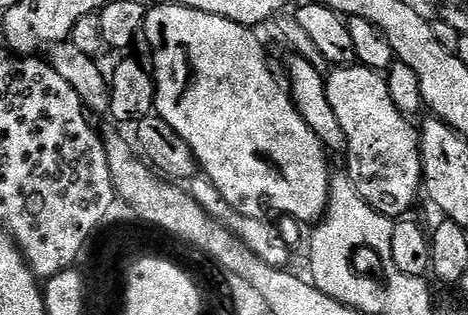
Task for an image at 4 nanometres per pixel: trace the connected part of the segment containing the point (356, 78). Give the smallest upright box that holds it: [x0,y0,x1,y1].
[326,64,423,220]

